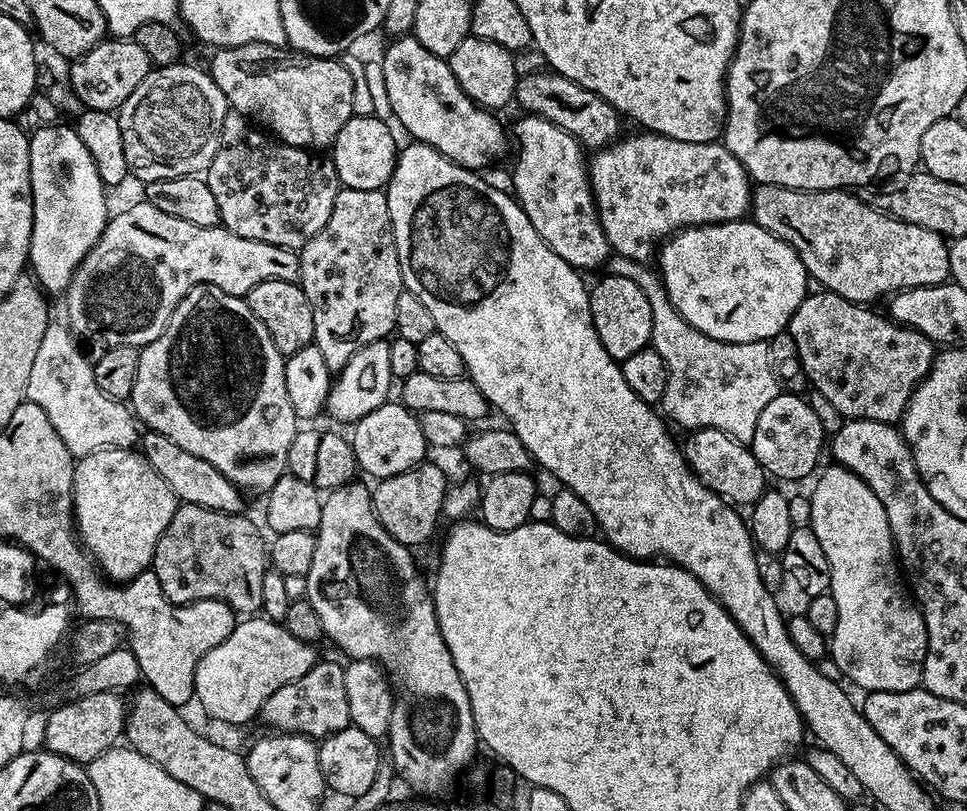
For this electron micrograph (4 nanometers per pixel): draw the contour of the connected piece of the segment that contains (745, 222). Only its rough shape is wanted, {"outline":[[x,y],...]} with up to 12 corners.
{"outline":[[748,218],[681,228],[658,279],[694,330],[769,341],[810,292]]}

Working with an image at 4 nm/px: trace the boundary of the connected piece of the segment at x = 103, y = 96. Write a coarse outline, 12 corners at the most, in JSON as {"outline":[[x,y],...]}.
{"outline":[[134,38],[71,65],[84,108],[116,112],[153,67]]}

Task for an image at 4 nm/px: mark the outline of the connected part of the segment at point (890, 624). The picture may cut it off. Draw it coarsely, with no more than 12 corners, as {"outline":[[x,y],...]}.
{"outline":[[815,477],[830,660],[868,692],[919,688],[926,622],[878,494]]}

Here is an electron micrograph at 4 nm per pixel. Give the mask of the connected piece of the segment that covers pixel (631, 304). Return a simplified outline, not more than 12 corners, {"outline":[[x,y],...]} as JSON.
{"outline":[[631,275],[602,277],[588,301],[610,358],[651,345],[650,302]]}

